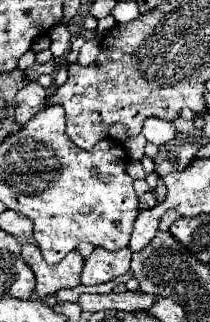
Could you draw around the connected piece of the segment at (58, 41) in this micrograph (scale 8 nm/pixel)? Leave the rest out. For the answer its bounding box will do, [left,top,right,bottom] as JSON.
[48,24,72,60]

